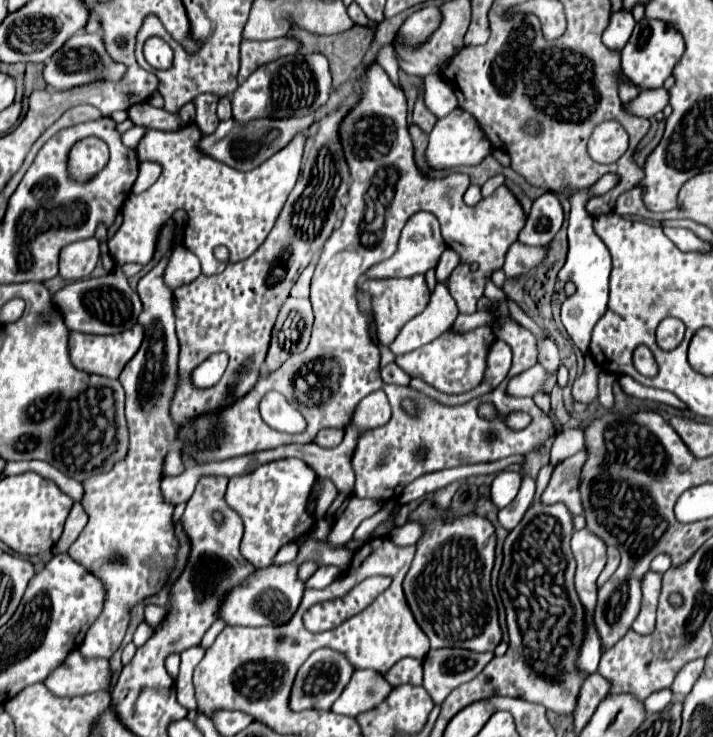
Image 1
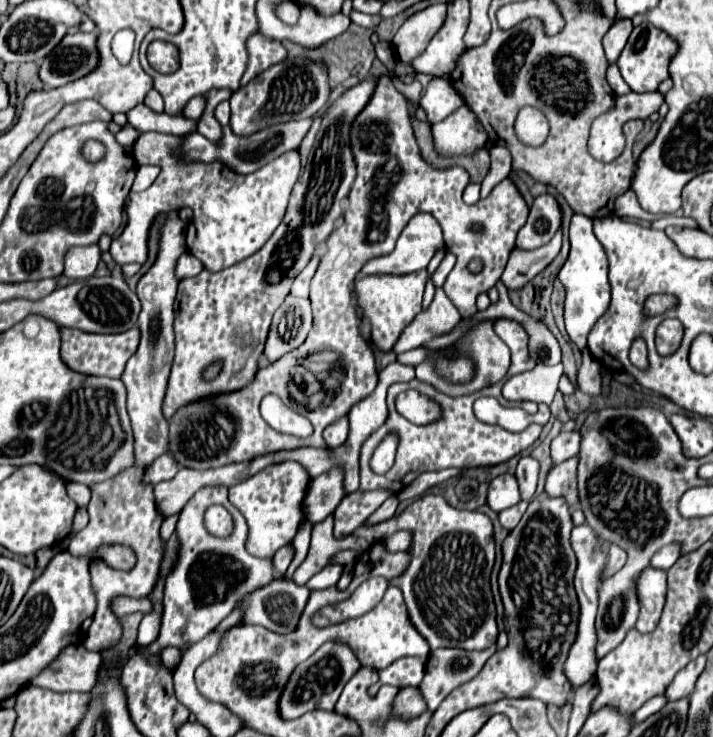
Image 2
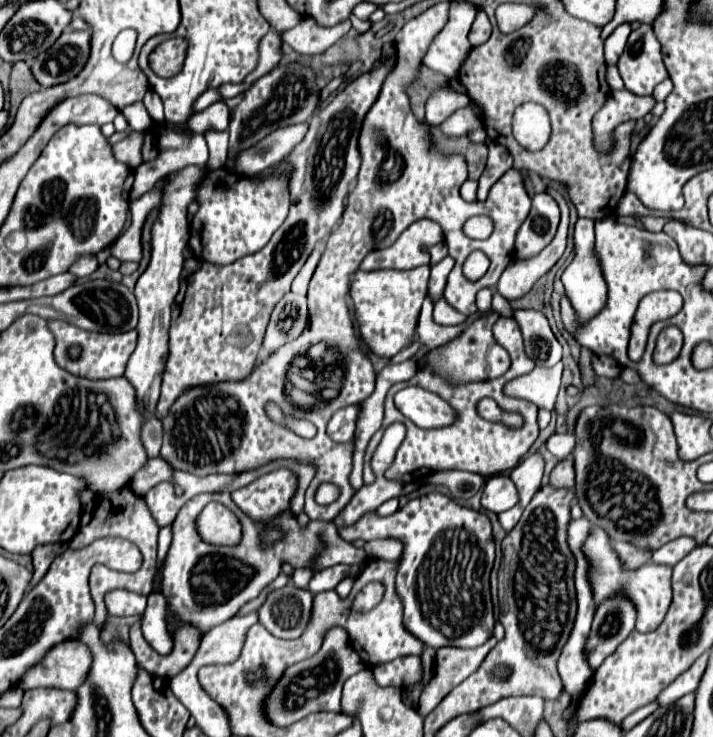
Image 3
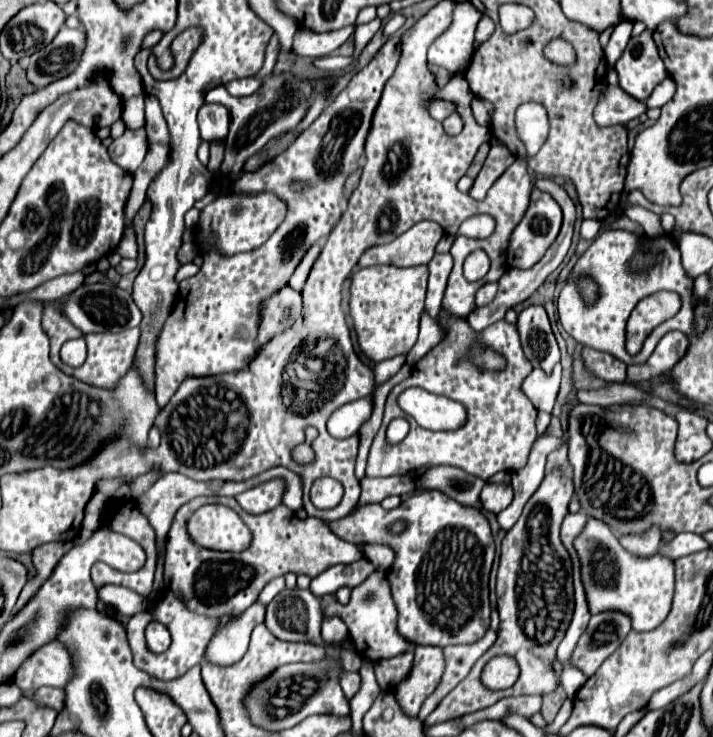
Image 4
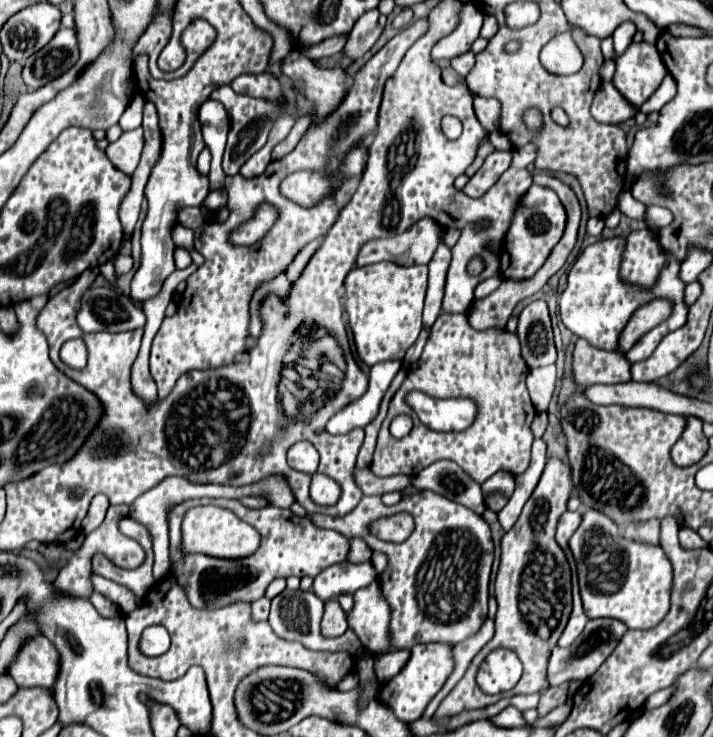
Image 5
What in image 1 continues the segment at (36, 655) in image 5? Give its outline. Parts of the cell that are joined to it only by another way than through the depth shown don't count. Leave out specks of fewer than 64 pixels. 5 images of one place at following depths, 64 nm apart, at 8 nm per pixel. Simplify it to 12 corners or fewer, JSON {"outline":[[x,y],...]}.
{"outline":[[72,650],[44,678],[56,696],[108,690],[106,658]]}

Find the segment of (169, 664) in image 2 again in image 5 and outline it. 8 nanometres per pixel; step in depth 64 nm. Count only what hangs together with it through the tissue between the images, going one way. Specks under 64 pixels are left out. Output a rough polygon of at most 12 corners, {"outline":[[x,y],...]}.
{"outline":[[148,626],[140,638],[144,656],[160,656],[170,648],[164,626]]}

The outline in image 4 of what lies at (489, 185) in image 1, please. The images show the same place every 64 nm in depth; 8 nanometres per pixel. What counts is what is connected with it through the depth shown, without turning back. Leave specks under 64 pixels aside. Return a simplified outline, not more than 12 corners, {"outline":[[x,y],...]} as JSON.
{"outline":[[492,146],[470,196],[482,200],[516,158],[506,146]]}

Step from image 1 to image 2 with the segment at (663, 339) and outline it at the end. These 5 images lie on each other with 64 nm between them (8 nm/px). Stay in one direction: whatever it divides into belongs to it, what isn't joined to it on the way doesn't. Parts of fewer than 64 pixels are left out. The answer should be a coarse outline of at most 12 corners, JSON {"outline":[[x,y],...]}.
{"outline":[[666,318],[656,330],[656,350],[670,356],[682,342],[678,320]]}

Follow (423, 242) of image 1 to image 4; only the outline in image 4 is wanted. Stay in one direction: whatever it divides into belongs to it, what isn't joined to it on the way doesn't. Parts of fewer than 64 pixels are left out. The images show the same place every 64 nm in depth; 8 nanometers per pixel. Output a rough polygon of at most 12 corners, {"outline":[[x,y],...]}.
{"outline":[[418,222],[396,240],[368,248],[358,266],[428,264],[440,224]]}

